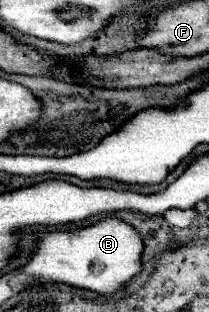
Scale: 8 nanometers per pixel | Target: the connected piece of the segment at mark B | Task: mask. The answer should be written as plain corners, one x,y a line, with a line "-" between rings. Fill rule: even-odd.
108,216
80,230
56,230
38,234
36,248
26,266
30,266
30,271
43,271
45,276
48,274
48,280
66,282
76,288
94,290
98,294
112,294
140,272
142,250
144,244
138,232
124,220

